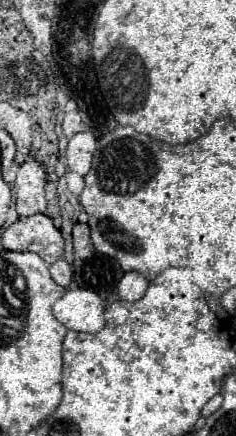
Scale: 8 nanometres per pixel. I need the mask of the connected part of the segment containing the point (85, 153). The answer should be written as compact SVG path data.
M89 130L71 136L67 152L65 152L67 166L71 170L79 172L81 176L85 176L91 168L91 158L93 158L95 150L97 150L97 138Z

